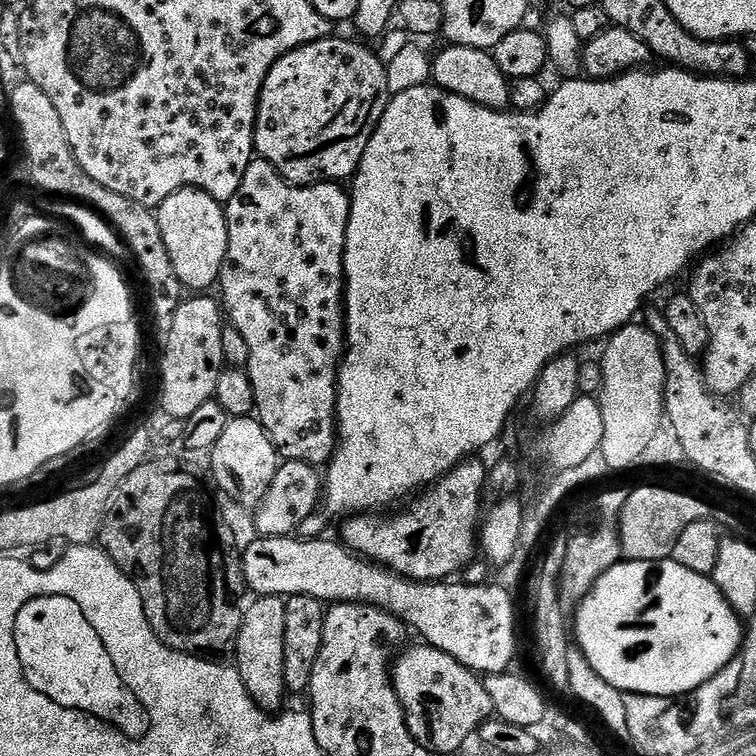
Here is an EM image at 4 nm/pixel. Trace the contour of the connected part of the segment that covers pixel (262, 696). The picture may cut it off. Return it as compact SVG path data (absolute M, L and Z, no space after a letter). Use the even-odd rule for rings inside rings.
M265 596L254 600L254 604L248 604L244 611L242 626L239 628L234 660L239 670L239 676L246 686L247 692L254 698L255 704L269 714L277 713L284 705L287 688L285 686L285 630L286 610L284 600L281 597Z

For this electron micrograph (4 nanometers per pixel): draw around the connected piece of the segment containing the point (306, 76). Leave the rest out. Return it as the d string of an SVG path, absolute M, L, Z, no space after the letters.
M333 34L324 40L310 42L278 58L270 74L266 74L256 111L255 155L270 162L277 174L290 184L303 186L344 182L355 176L362 154L374 130L380 125L390 99L386 65L373 49L371 52L367 48L367 43L356 40L343 40L339 34Z

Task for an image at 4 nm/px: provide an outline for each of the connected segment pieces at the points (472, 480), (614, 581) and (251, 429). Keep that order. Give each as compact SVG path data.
M469 458L463 464L453 468L447 476L423 489L411 501L413 504L409 508L401 507L399 509L401 512L397 516L388 516L392 514L356 514L345 519L343 521L344 537L342 537L344 547L363 556L365 560L371 560L374 564L392 569L393 572L397 572L409 580L444 582L455 577L452 576L455 572L462 571L464 564L470 563L475 556L478 556L478 533L482 523L482 497L488 486L489 471L489 465L487 463L484 465L480 458Z
M671 558L654 561L621 559L620 563L614 565L610 570L606 570L602 574L602 578L598 578L598 582L592 587L592 593L580 603L579 608L575 609L574 616L576 616L576 630L574 626L575 643L584 652L590 666L597 671L597 674L605 679L610 686L616 687L623 694L637 692L643 696L666 696L669 698L681 698L680 696L686 695L687 692L688 695L694 694L699 688L711 685L715 681L712 679L735 656L737 659L746 635L746 628L741 617L737 616L733 608L728 605L726 598L718 590L718 586L712 581L711 576L703 576L695 573L694 570L686 570L686 566L678 566L678 562L674 562Z
M252 416L229 419L226 430L222 430L222 438L218 438L218 442L212 447L210 459L212 476L216 479L217 486L225 492L224 496L249 510L255 509L262 502L266 490L270 490L270 482L274 482L276 469L282 463L266 430Z

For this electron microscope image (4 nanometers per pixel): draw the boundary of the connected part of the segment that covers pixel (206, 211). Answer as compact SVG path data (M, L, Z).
M197 188L178 190L155 209L158 230L162 230L162 242L166 242L166 254L170 254L170 262L174 262L174 274L178 274L180 283L193 293L203 293L219 281L228 245L224 210L221 201Z

